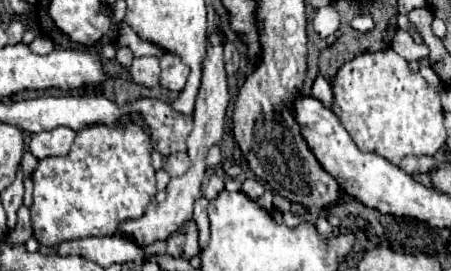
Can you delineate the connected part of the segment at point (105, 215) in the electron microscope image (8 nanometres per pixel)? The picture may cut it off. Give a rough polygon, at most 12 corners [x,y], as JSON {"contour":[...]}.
{"contour":[[134,121],[32,173],[42,245],[116,235],[156,195]]}

